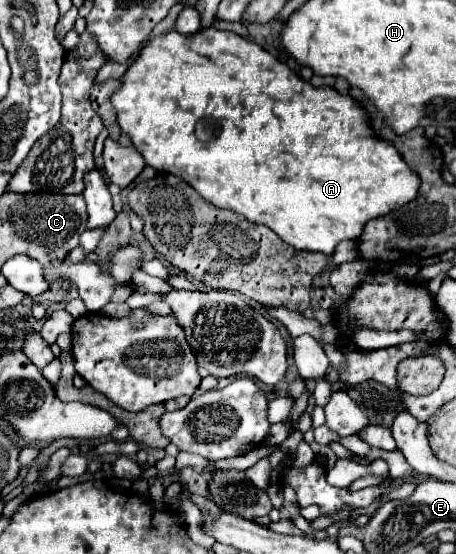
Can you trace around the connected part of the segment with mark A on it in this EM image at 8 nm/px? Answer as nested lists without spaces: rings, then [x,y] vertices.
[[[216,27],[200,29],[192,35],[182,35],[178,31],[170,31],[164,35],[158,35],[140,49],[138,57],[130,63],[128,71],[122,75],[118,89],[110,97],[112,107],[118,115],[118,125],[122,133],[126,133],[134,145],[134,149],[144,157],[146,165],[150,165],[156,171],[172,173],[182,177],[186,183],[190,183],[204,199],[214,203],[220,209],[230,209],[238,215],[244,215],[250,223],[266,225],[278,237],[296,247],[296,249],[308,249],[308,251],[322,251],[326,255],[332,255],[336,245],[344,239],[358,239],[364,223],[368,219],[376,219],[380,215],[386,215],[388,211],[408,203],[412,197],[416,197],[420,179],[410,167],[400,159],[400,153],[388,145],[380,143],[368,131],[368,119],[366,113],[352,101],[350,95],[340,95],[332,87],[312,87],[308,81],[302,81],[292,69],[288,69],[284,63],[280,63],[276,57],[272,57],[268,51],[264,51],[260,45],[248,41],[246,37],[240,37],[232,31],[220,31]]]

